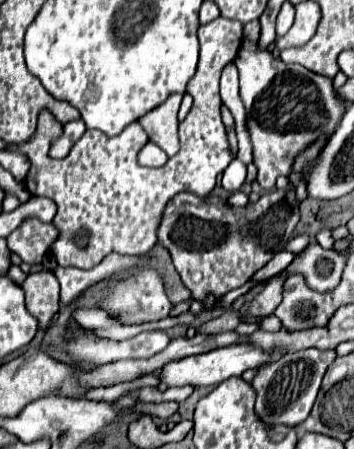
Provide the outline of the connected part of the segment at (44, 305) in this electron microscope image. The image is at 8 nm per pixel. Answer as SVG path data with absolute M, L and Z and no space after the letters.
M35 272L25 278L21 284L25 290L27 310L37 318L41 328L49 326L49 320L59 310L59 282L53 272Z

